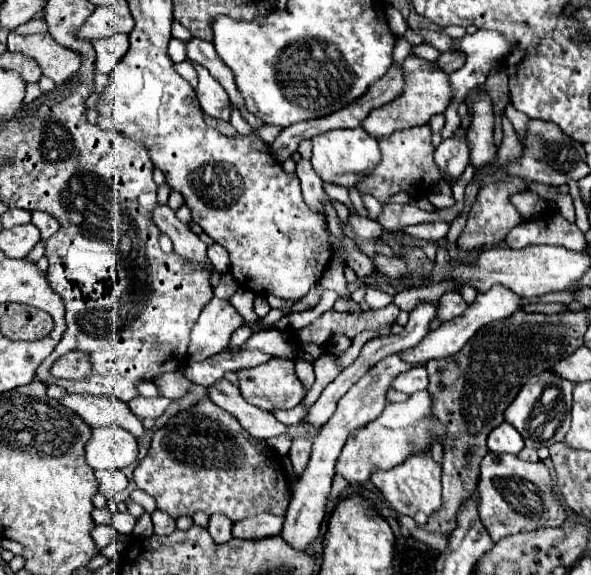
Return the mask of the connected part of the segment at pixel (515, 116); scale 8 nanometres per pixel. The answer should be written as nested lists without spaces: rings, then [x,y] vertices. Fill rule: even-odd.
[[[507,104],[505,114],[507,114],[507,118],[511,120],[511,124],[513,124],[513,128],[515,128],[517,136],[523,136],[523,134],[525,134],[525,126],[527,126],[527,120],[529,120],[529,118],[527,118],[525,114],[521,114],[519,110],[515,110],[515,106],[513,106],[513,104]]]

